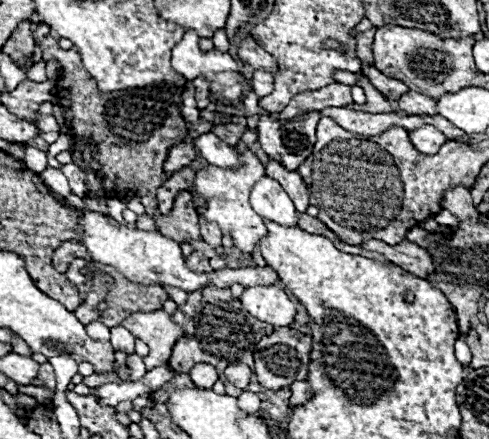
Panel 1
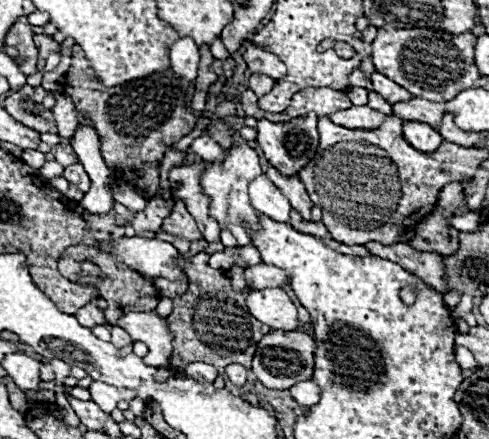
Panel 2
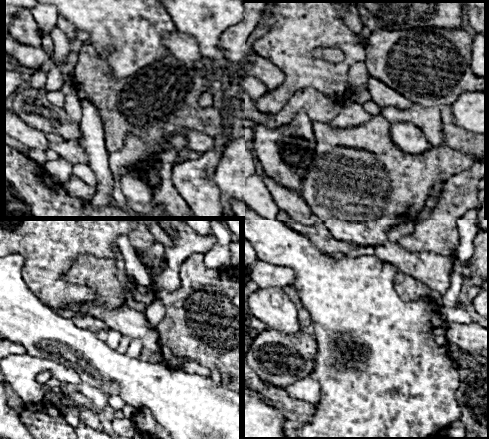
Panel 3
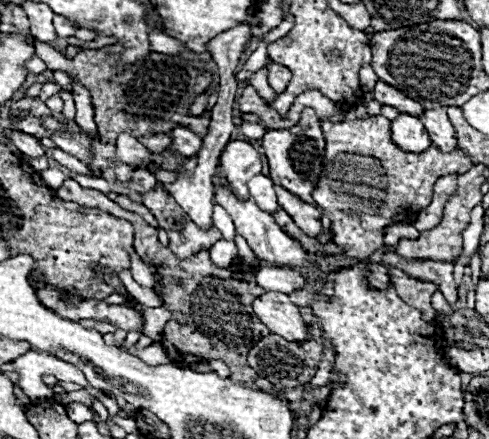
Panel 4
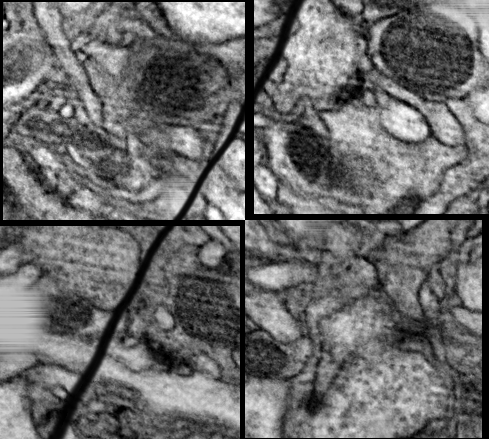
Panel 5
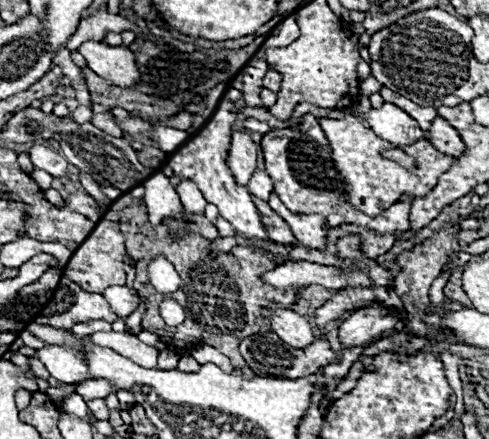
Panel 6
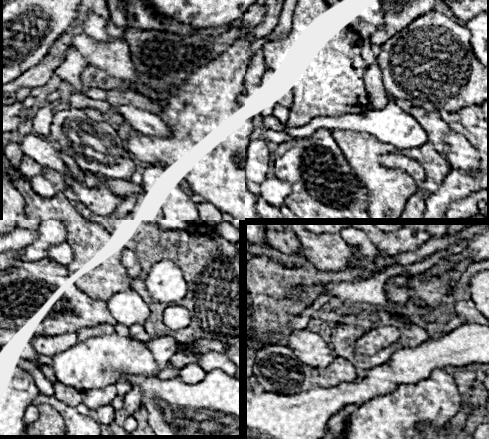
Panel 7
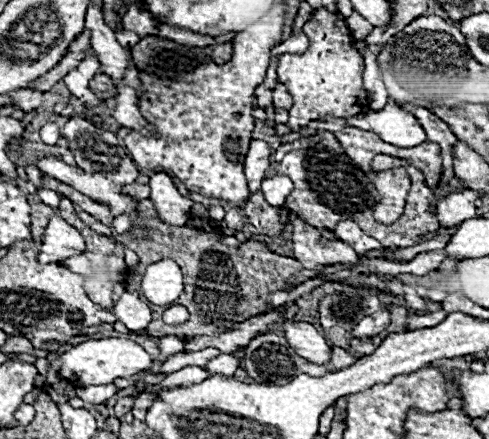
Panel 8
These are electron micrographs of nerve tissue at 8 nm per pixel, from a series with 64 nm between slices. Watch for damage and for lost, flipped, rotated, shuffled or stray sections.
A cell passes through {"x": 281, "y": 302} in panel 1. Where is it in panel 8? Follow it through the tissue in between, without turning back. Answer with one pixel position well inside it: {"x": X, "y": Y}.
{"x": 307, "y": 341}

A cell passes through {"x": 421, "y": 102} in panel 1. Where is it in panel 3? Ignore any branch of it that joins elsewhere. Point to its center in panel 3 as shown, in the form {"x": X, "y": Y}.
{"x": 429, "y": 120}

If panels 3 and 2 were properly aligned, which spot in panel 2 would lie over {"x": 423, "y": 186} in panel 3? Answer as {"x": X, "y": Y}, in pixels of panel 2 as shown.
{"x": 429, "y": 184}

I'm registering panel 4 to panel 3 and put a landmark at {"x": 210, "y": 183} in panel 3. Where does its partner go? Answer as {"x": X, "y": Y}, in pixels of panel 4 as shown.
{"x": 204, "y": 187}

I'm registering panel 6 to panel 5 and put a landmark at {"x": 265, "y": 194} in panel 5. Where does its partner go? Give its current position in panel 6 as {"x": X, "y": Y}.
{"x": 257, "y": 198}

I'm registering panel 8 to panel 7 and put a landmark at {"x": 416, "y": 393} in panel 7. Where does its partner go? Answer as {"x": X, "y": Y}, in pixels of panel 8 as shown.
{"x": 408, "y": 382}

